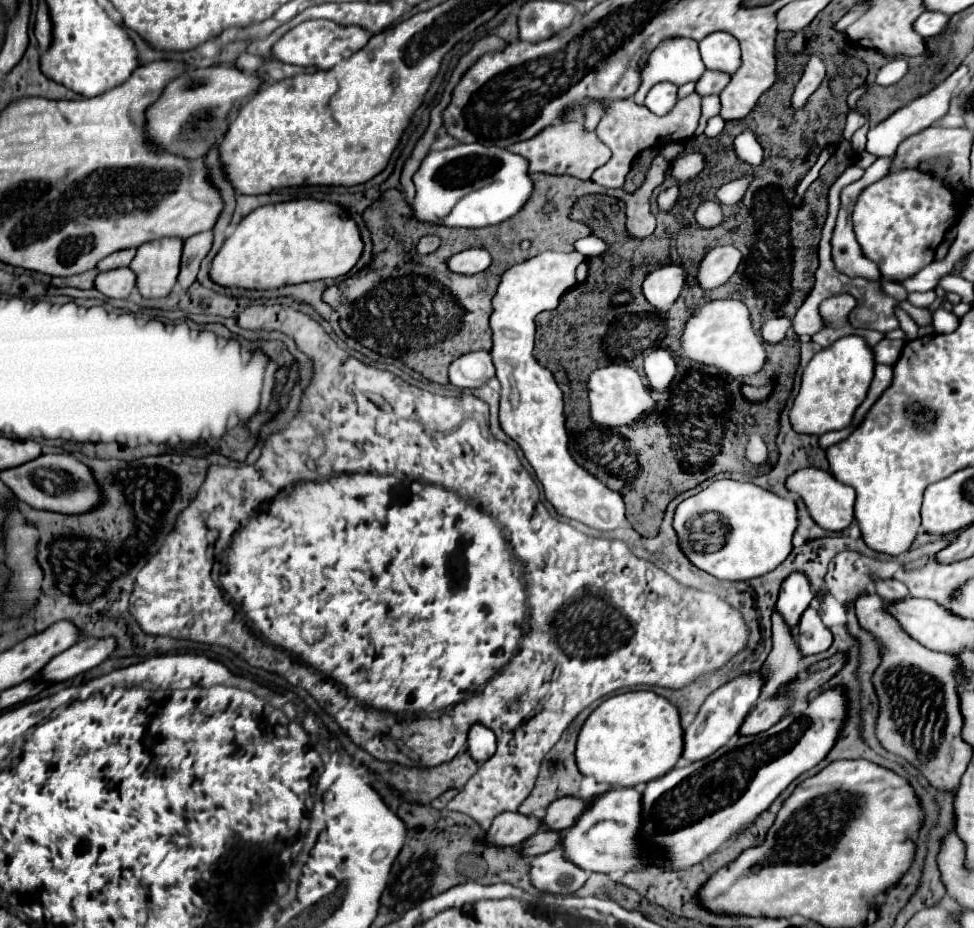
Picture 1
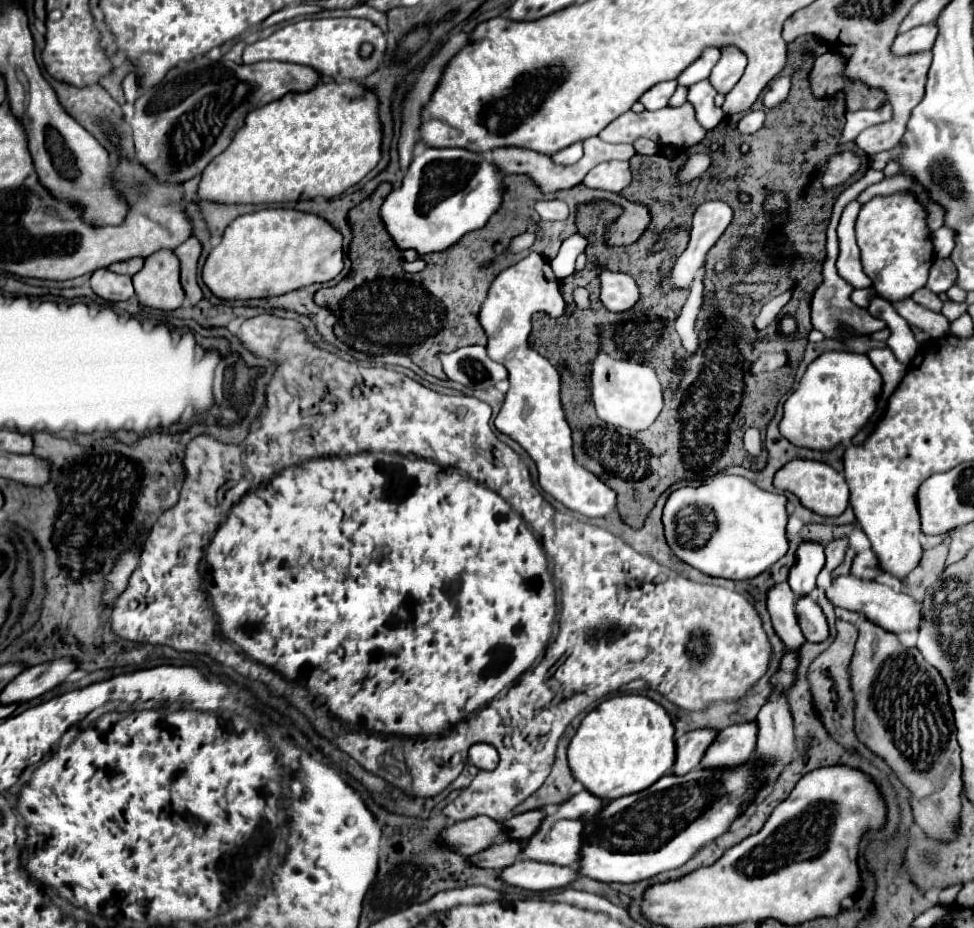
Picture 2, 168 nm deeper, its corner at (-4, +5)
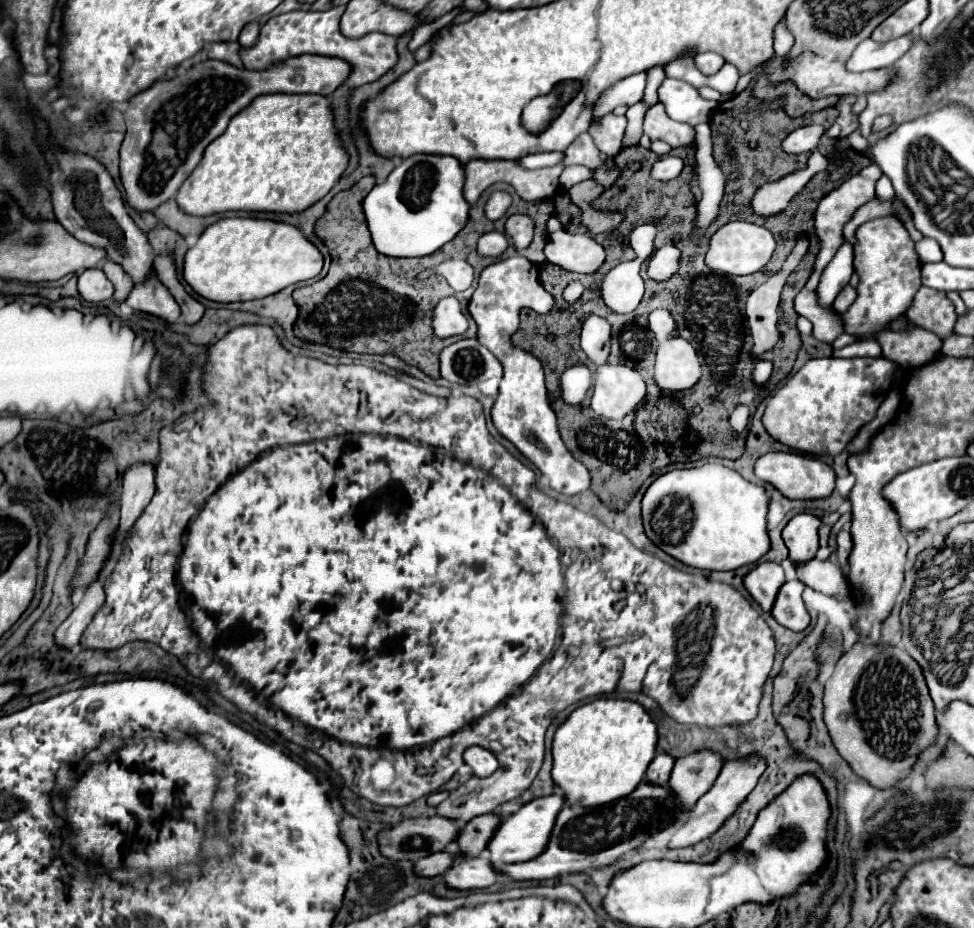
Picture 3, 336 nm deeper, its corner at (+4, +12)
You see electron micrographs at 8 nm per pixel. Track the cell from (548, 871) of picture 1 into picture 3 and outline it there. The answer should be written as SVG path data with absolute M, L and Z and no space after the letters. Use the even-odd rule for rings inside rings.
M484 849L477 857L459 860L443 874L443 880L455 890L475 890L495 884L501 872L493 862L489 862L489 856L489 850Z

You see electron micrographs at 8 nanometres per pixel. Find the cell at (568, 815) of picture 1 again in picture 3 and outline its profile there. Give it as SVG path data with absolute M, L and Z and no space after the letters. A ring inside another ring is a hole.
M495 812L477 816L471 822L467 822L457 840L461 846L459 852L465 852L467 856L477 856L479 852L483 852L483 848L487 848L489 840L499 828L499 824L501 824L501 816Z

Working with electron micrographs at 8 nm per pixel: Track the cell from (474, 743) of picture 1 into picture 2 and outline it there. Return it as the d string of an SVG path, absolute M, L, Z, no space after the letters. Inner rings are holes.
M477 743L469 749L469 761L477 767L477 769L483 769L483 771L493 771L493 767L497 767L499 763L499 753L495 747L491 745L485 745L485 743Z

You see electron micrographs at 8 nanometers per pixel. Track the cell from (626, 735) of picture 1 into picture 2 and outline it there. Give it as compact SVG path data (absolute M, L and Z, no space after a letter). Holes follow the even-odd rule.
M617 695L603 701L597 709L585 715L577 733L573 735L567 747L569 767L573 771L575 781L581 781L589 793L603 801L613 801L617 797L633 795L651 787L661 775L665 775L675 763L675 739L673 739L673 723L667 711L655 701L641 695Z

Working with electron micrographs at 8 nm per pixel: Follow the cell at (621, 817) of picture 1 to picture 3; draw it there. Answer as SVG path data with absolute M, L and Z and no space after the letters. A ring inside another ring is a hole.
M551 794L551 796L531 800L519 812L515 812L507 820L503 820L487 846L487 850L491 854L489 860L497 866L503 866L503 864L515 864L515 862L529 862L529 860L537 858L541 852L545 852L545 848L549 844L549 836L553 832L553 824L563 806L565 806L565 796Z

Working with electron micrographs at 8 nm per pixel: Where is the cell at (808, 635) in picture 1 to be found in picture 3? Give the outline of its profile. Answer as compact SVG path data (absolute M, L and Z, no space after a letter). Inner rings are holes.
M787 580L781 586L781 592L777 594L775 606L773 606L773 618L781 622L785 628L801 632L811 624L811 616L803 602L803 584L799 580Z

